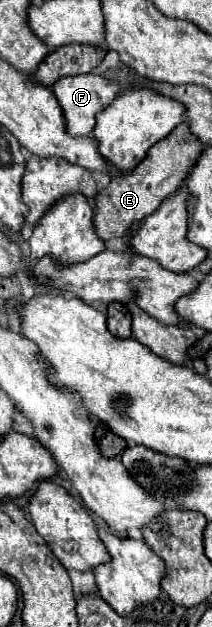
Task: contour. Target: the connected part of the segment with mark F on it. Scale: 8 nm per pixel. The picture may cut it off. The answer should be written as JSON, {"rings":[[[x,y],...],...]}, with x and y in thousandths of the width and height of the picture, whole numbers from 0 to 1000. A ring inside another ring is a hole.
{"rings":[[[377,118],[377,121],[311,121],[274,131],[255,131],[245,147],[292,172],[302,191],[311,191],[311,211],[330,217],[415,217],[443,204],[443,188],[462,179],[519,169],[519,163],[557,153],[557,137],[509,134],[472,118]]]}

